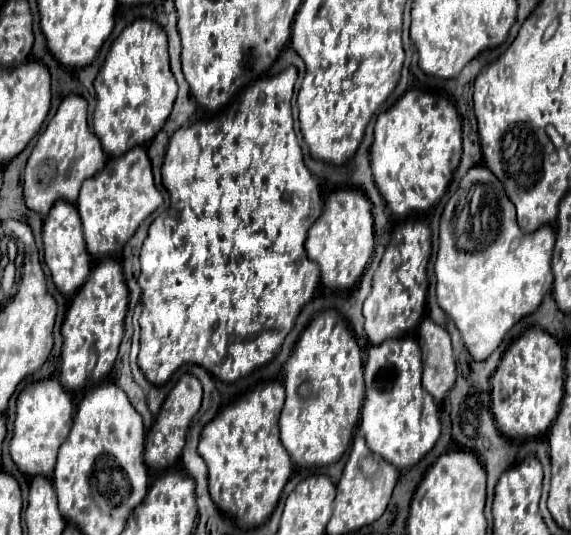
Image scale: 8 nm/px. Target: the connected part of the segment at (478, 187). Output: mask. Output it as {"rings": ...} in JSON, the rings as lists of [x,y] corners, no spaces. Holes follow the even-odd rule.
{"rings":[[[474,166],[466,172],[466,176],[462,178],[458,190],[452,194],[452,198],[448,200],[444,212],[442,212],[442,218],[440,218],[440,250],[438,250],[438,258],[436,258],[436,280],[438,280],[438,286],[436,286],[436,294],[438,294],[438,304],[440,308],[454,320],[456,328],[460,330],[460,336],[462,336],[462,342],[464,346],[468,348],[468,352],[472,354],[472,358],[478,358],[478,360],[486,360],[502,342],[502,338],[506,336],[506,332],[526,314],[532,314],[544,294],[548,294],[552,290],[552,282],[554,282],[554,276],[550,274],[550,258],[552,258],[552,250],[554,250],[554,228],[550,224],[546,226],[540,226],[536,232],[532,234],[522,234],[522,230],[518,228],[518,222],[516,222],[516,210],[514,210],[514,204],[510,202],[510,198],[506,198],[506,190],[502,186],[502,182],[498,182],[498,178],[494,178],[494,174],[490,170],[486,170],[486,166]],[[518,238],[518,246],[512,248],[512,242]]]}

